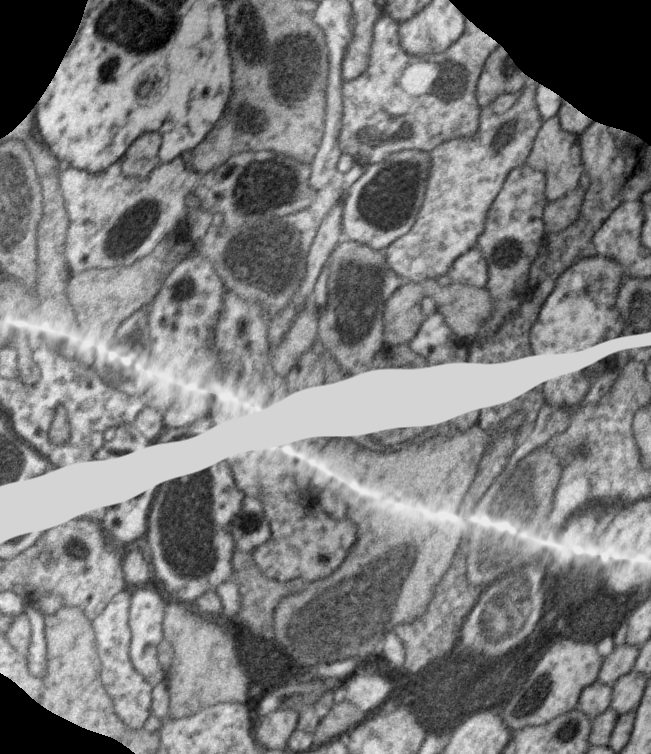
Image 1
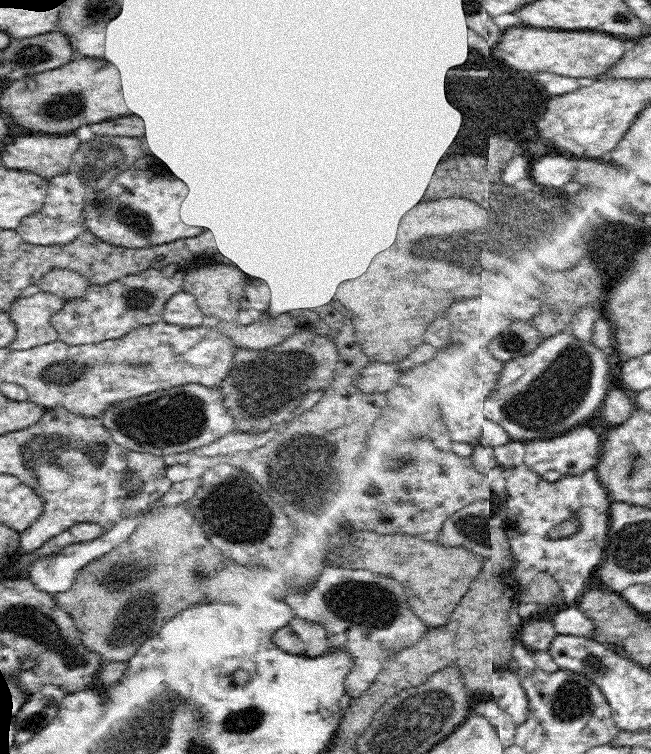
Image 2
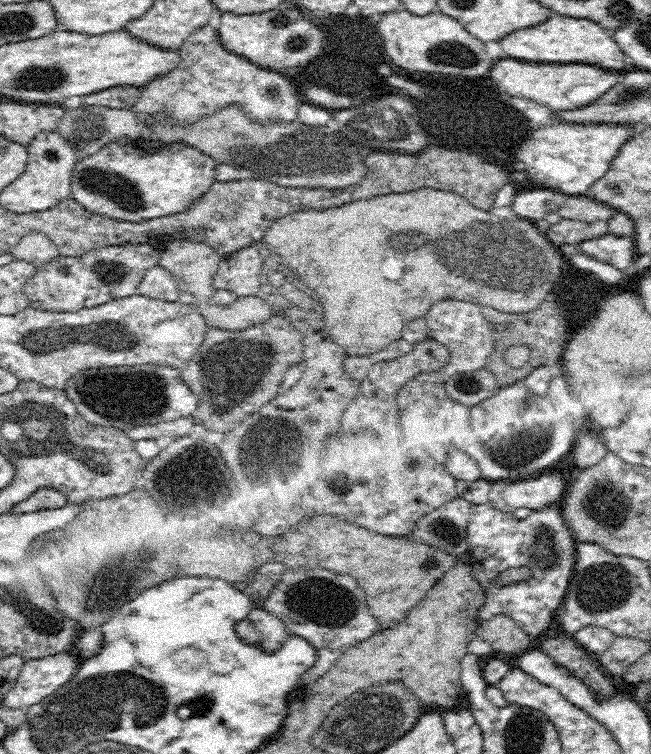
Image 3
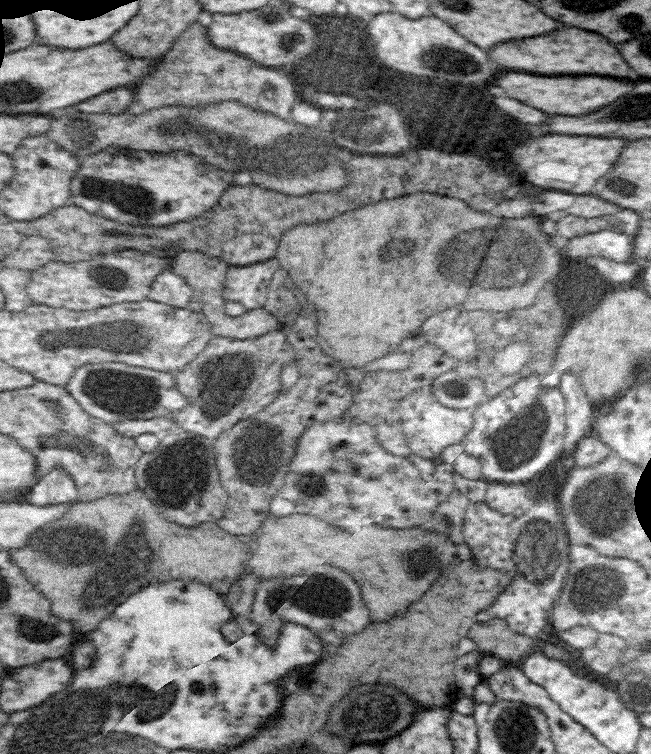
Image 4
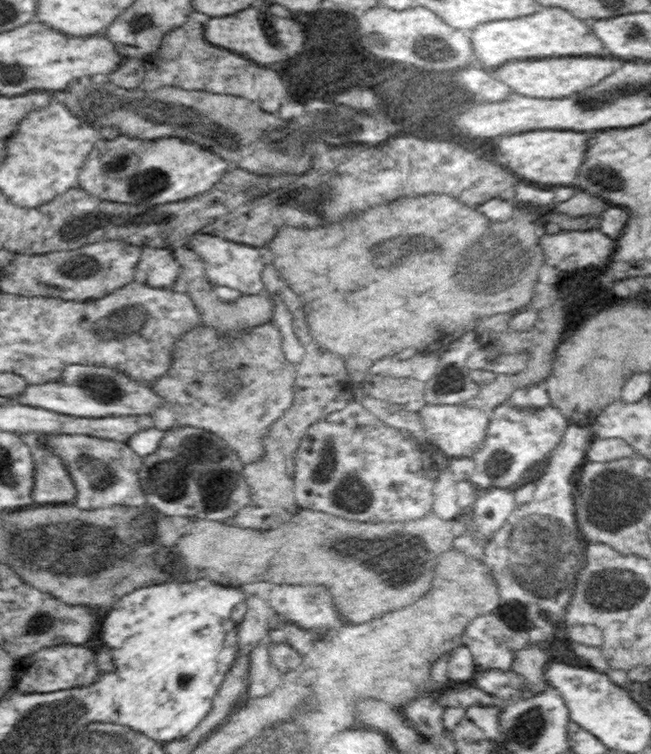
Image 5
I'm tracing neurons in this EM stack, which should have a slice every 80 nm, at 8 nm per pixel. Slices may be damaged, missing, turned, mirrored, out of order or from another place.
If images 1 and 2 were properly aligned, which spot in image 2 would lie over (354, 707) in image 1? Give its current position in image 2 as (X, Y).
(581, 169)

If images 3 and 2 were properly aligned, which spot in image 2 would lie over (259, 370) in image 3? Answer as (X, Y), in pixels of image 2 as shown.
(286, 385)

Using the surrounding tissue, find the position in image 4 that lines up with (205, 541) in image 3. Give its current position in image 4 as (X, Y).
(183, 543)

